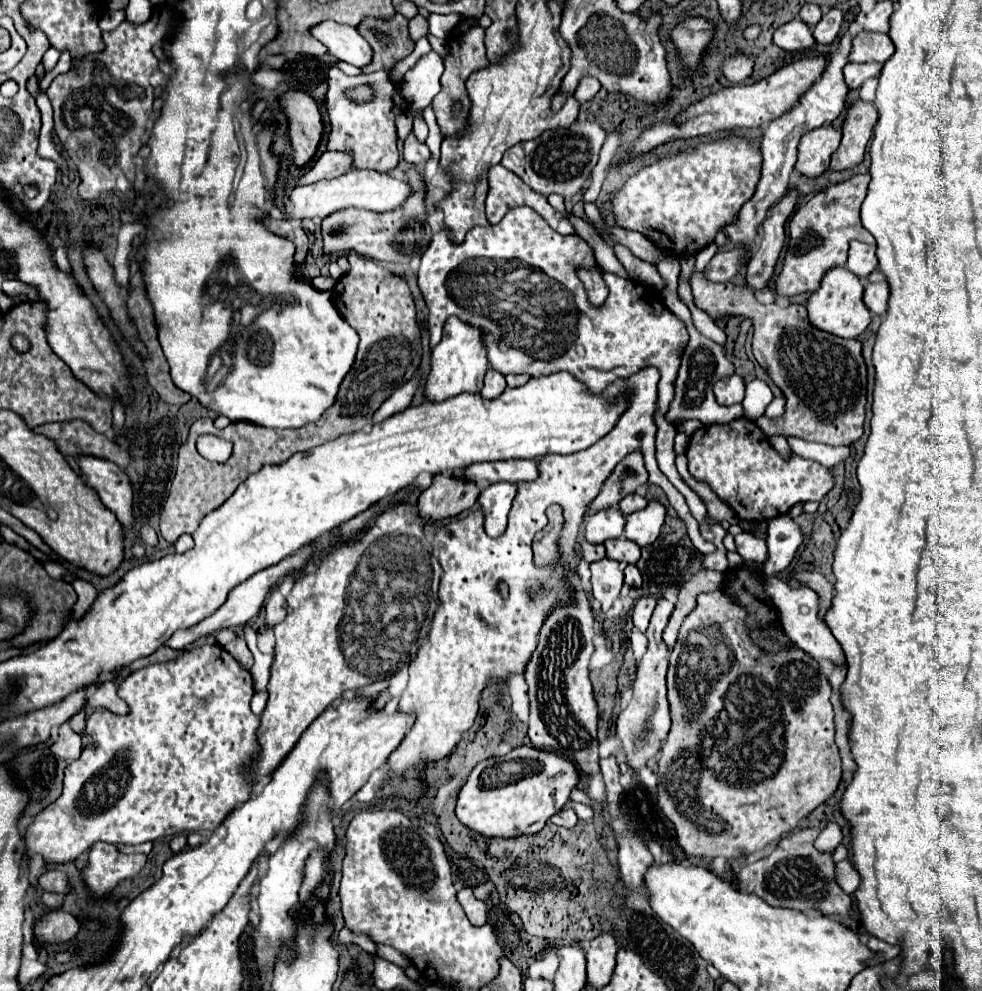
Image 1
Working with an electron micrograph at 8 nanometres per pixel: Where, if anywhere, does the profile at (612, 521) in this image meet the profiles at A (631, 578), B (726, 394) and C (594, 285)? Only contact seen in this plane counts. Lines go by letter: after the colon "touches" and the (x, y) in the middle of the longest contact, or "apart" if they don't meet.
A: apart
B: apart
C: apart

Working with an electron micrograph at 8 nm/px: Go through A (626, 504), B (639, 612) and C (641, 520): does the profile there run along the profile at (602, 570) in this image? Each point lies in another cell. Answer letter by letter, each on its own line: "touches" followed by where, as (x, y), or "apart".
A: apart
B: apart
C: apart

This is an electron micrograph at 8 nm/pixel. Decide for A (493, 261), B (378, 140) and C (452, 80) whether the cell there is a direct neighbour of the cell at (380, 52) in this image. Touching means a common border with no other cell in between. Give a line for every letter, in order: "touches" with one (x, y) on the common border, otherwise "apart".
A: apart
B: touches (376, 70)
C: apart

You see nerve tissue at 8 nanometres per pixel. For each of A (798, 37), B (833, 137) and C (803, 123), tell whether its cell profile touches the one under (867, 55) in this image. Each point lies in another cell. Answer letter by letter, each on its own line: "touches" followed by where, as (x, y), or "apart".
A: apart
B: apart
C: touches (851, 46)

